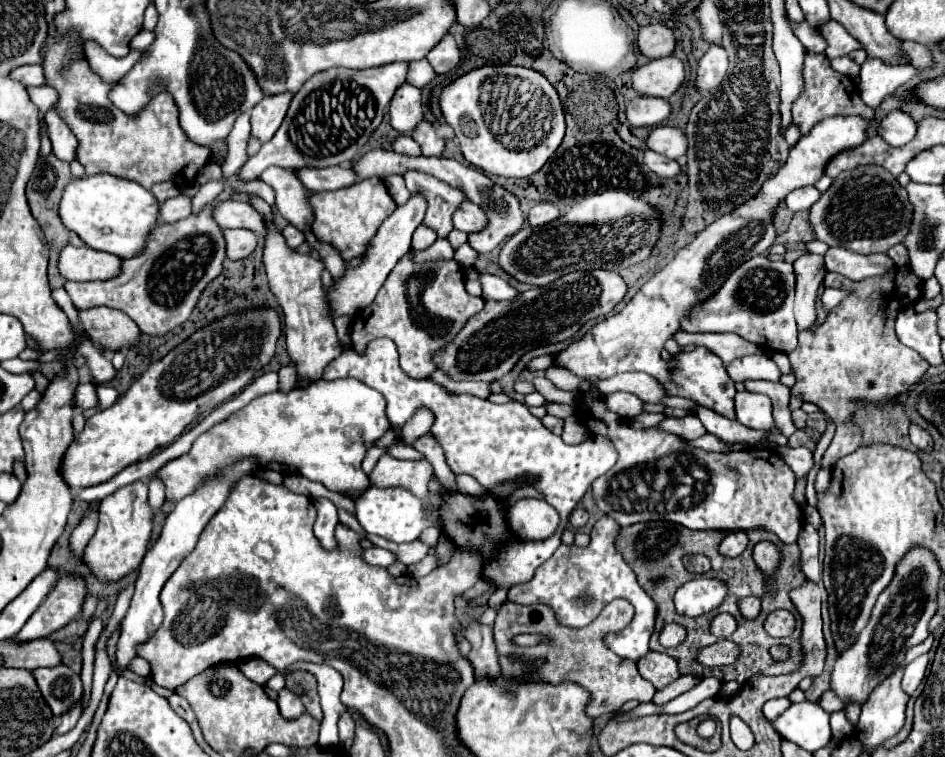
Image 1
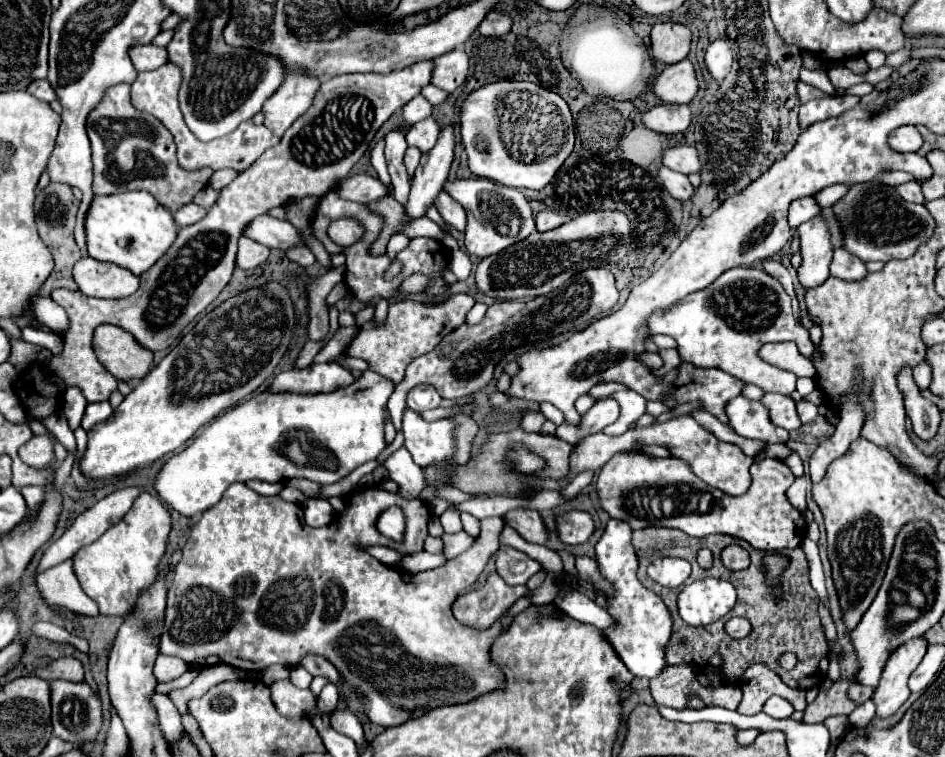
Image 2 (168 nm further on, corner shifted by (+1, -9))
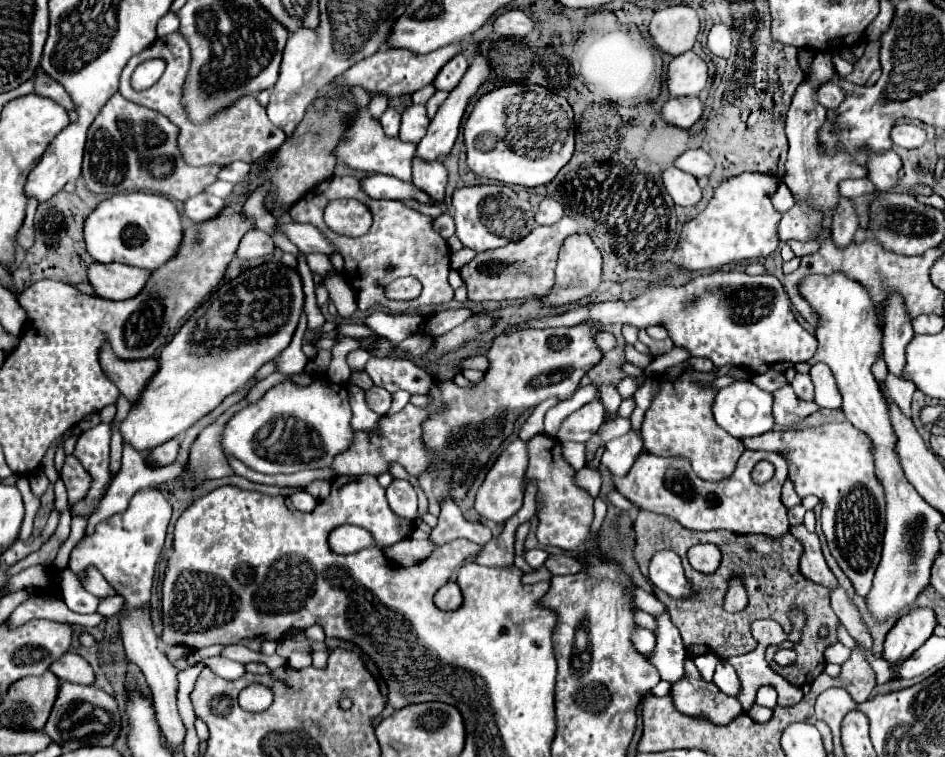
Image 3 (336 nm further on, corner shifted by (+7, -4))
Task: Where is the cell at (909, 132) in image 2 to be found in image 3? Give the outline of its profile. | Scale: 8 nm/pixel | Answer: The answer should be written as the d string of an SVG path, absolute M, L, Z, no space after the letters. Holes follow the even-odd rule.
M897 124L891 130L891 140L901 148L919 148L925 142L925 130L915 124Z

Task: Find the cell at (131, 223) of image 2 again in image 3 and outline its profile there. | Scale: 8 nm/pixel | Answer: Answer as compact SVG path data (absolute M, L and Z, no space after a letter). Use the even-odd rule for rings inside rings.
M127 192L103 200L85 220L85 242L89 254L103 264L119 262L127 266L157 270L175 258L183 240L183 224L177 206L157 194Z

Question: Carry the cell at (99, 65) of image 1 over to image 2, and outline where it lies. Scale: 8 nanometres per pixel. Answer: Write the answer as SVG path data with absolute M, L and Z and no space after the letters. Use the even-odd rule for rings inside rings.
M139 45L135 47L135 57L133 57L133 67L141 71L153 71L167 63L167 51L165 47L157 45Z

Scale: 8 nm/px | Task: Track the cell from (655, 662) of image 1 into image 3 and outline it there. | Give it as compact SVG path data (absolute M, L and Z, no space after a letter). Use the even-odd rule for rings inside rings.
M691 658L685 662L685 670L685 678L671 688L675 708L681 714L725 726L745 712L737 698L721 692L715 682L705 682Z

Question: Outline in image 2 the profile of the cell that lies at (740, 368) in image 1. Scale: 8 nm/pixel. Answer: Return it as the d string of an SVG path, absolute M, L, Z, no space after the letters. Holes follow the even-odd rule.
M735 267L723 273L715 283L711 283L711 287L705 287L695 295L687 295L683 303L655 311L647 325L651 327L651 335L671 335L677 341L683 361L695 363L697 367L719 367L721 371L743 379L743 383L757 385L767 393L791 395L795 391L797 377L761 361L757 351L763 343L795 341L797 345L803 345L805 357L813 351L807 329L793 321L791 297L785 293L783 285L763 269L751 267Z

